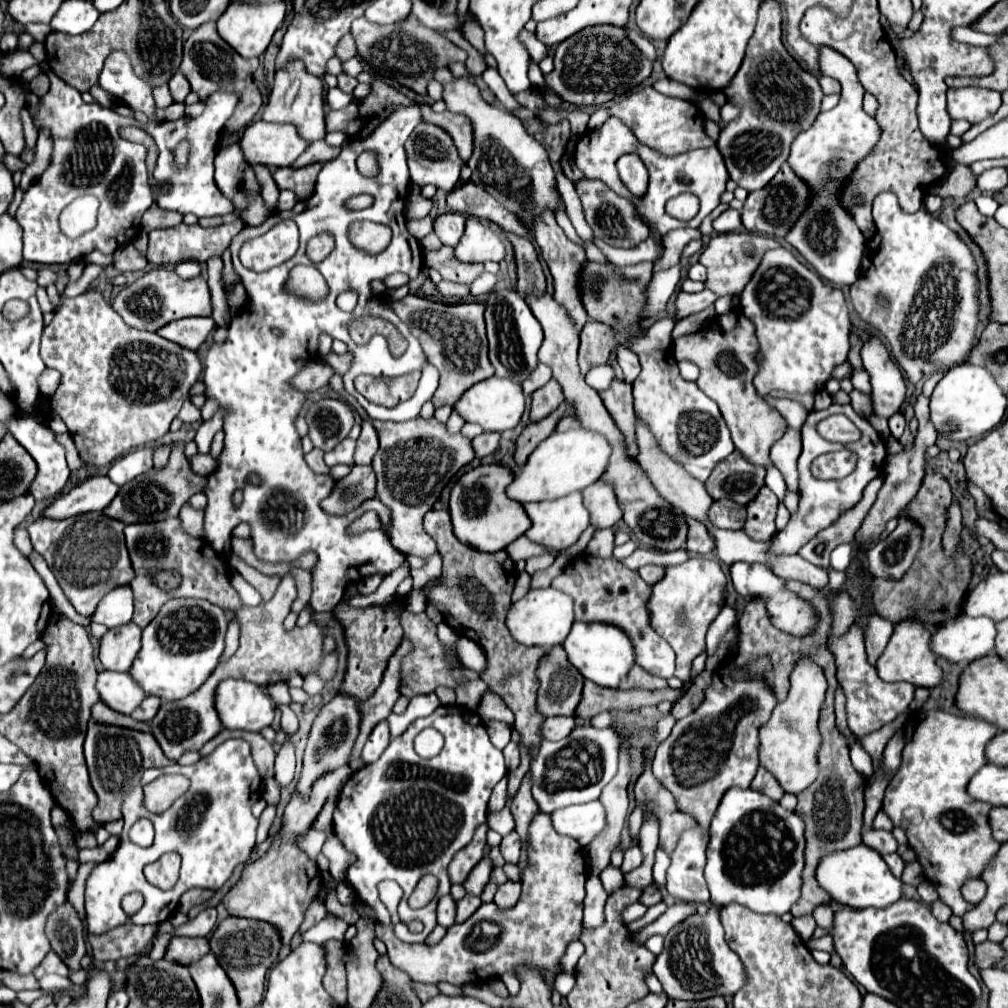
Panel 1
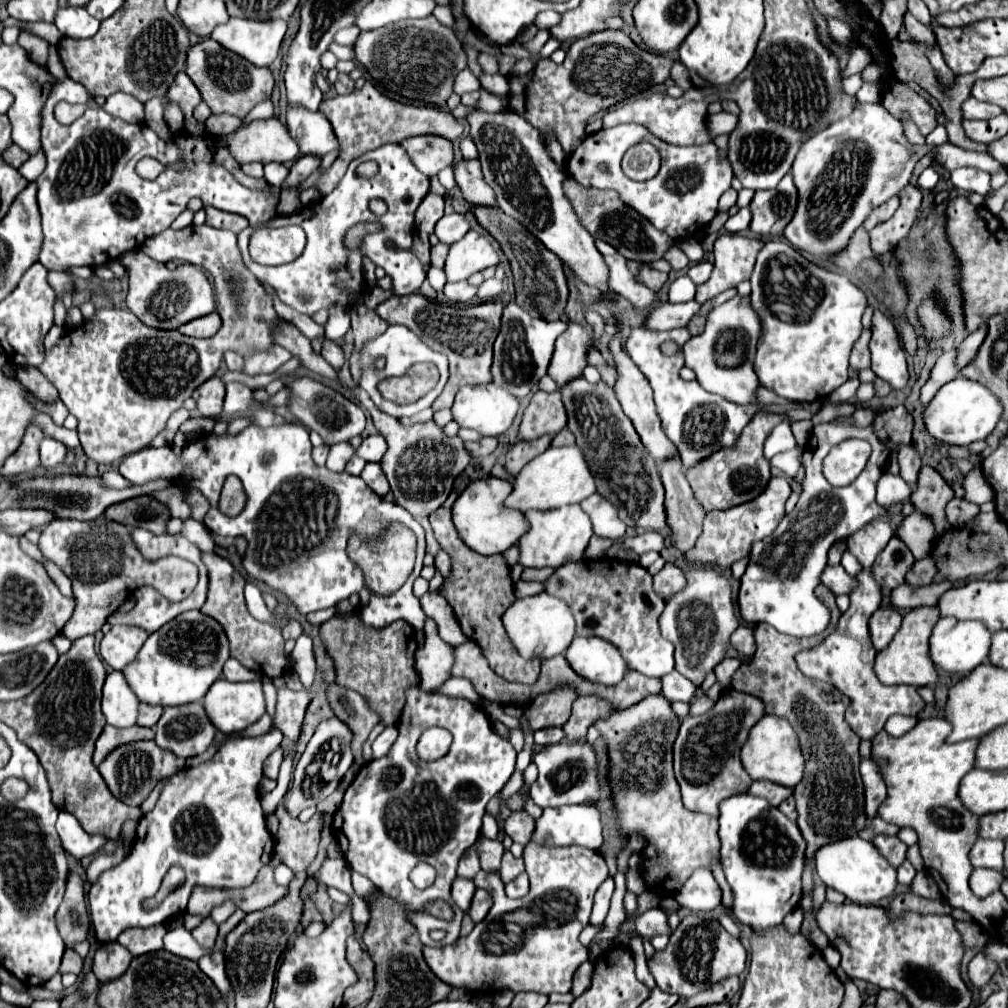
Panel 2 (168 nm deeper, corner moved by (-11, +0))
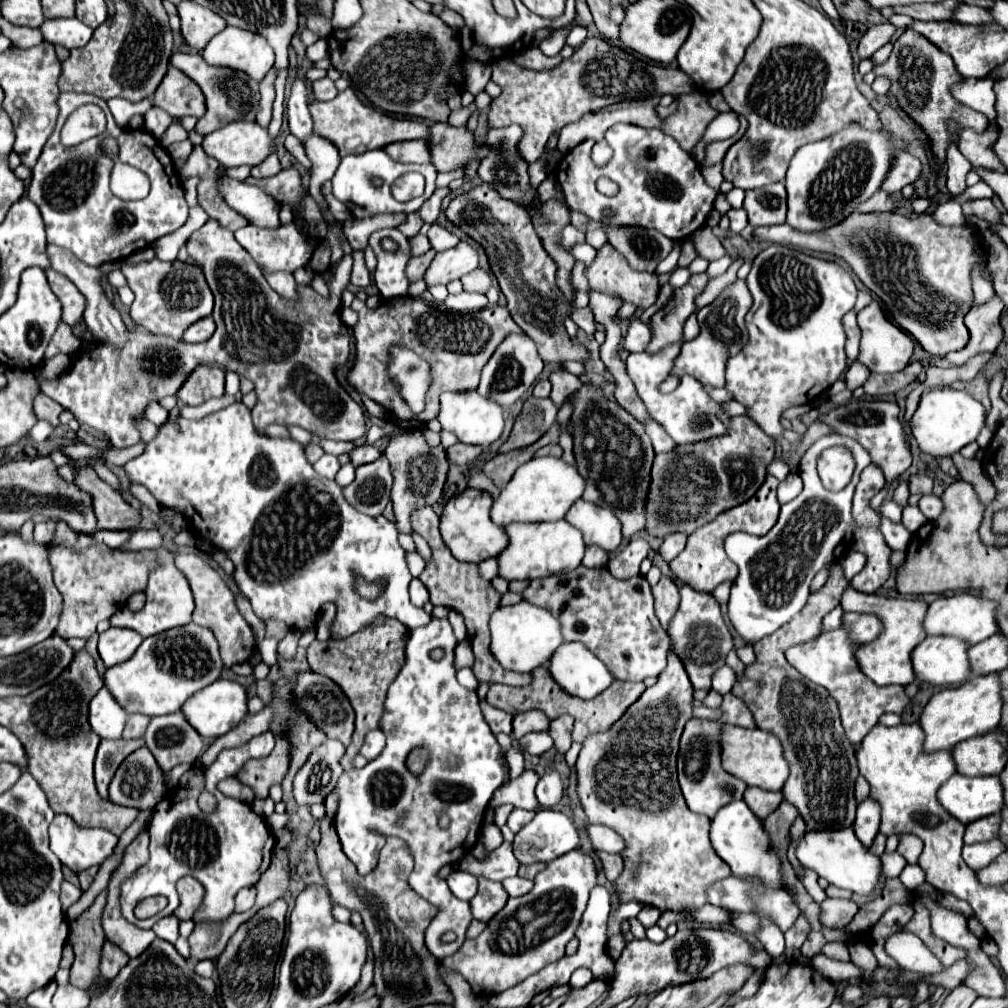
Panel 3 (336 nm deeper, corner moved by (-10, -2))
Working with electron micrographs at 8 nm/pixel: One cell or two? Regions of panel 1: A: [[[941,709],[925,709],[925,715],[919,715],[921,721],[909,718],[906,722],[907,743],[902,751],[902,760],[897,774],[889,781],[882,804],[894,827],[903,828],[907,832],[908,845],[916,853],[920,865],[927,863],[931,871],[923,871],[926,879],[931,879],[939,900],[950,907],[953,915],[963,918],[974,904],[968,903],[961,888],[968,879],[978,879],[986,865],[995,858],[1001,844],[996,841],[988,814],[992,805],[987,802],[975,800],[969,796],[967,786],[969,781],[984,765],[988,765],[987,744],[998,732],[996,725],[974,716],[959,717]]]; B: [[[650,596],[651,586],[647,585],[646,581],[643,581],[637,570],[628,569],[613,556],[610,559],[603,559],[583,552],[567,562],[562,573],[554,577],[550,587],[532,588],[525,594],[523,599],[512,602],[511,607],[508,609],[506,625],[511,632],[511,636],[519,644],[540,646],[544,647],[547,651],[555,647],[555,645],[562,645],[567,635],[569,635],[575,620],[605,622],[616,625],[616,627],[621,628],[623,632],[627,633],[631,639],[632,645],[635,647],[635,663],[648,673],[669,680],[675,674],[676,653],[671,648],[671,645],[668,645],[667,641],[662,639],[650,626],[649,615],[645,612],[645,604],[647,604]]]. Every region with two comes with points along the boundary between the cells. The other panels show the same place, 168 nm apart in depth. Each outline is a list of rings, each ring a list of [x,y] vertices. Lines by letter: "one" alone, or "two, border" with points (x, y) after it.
A: one
B: two, border (550, 587), (562, 590), (571, 598), (573, 602), (573, 616), (576, 619)

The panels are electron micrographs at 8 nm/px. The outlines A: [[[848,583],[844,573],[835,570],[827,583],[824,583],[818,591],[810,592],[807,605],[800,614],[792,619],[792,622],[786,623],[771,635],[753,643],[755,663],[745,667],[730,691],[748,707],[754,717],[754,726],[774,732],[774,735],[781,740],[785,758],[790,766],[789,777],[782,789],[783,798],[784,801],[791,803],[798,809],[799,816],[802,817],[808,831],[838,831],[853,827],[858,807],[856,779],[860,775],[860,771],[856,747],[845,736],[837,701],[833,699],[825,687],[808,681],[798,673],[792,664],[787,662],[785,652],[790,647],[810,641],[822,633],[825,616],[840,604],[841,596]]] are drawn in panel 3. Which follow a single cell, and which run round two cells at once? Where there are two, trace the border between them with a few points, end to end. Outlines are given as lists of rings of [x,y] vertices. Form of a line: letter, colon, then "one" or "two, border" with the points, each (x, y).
A: one

